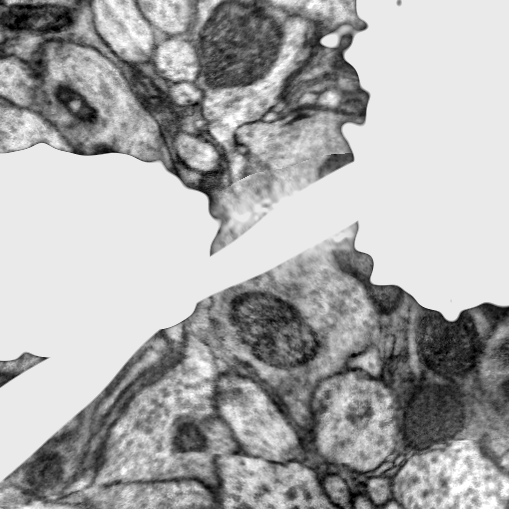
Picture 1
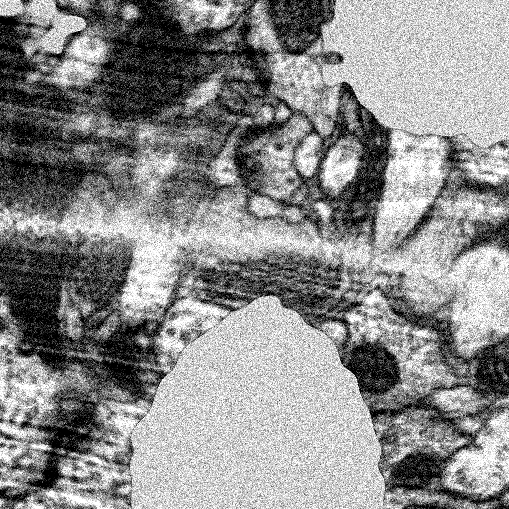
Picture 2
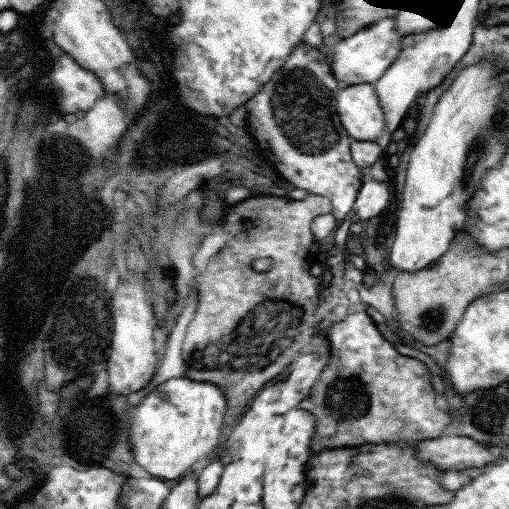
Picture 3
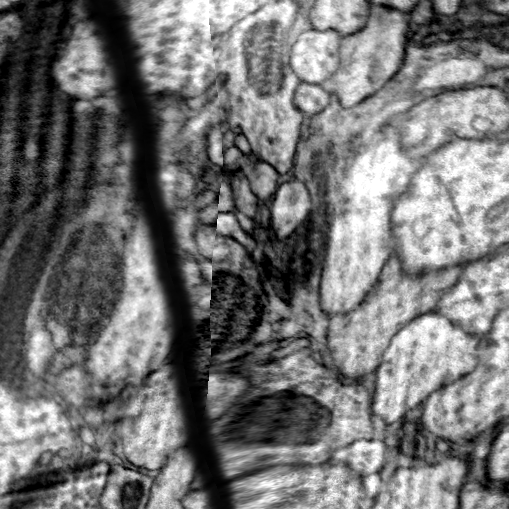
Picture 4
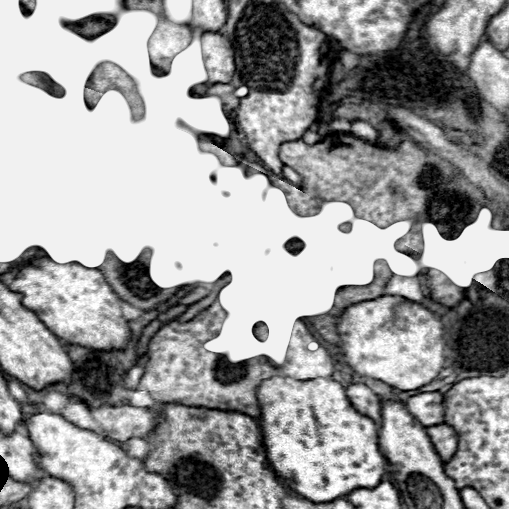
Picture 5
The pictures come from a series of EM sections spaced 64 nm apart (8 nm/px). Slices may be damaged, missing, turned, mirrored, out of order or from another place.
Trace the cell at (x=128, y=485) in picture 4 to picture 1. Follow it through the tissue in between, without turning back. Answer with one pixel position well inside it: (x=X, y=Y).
(x=380, y=490)

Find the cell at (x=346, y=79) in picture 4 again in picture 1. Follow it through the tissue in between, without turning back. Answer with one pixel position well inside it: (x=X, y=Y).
(x=120, y=26)

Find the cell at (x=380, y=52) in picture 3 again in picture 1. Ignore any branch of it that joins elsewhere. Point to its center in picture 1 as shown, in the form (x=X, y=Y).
(x=161, y=3)

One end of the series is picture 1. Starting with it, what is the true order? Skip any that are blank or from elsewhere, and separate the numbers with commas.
1, 5, 3, 2, 4

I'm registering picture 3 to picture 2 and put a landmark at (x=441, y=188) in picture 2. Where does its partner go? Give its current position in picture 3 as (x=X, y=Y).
(x=445, y=250)

